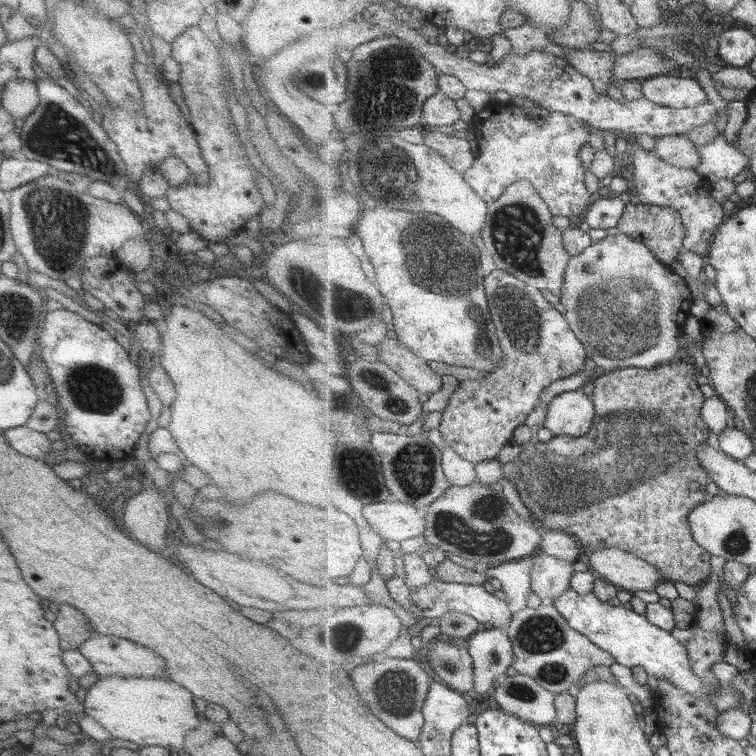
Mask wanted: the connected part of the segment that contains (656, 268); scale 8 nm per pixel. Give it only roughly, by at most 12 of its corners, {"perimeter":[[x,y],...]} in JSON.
{"perimeter":[[619,232],[572,257],[561,303],[603,376],[668,365],[685,277]]}

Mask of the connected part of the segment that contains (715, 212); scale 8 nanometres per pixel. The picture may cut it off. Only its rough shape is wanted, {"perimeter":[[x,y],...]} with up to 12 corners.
{"perimeter":[[624,135],[634,187],[651,205],[675,208],[683,249],[710,252],[728,219],[695,169],[665,162]]}

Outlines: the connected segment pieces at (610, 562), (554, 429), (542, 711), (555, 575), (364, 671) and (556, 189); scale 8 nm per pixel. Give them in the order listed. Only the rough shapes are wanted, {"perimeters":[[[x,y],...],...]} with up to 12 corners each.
{"perimeters":[[[625,550],[587,555],[590,570],[619,589],[653,592],[659,567]],[[582,391],[557,396],[545,427],[554,435],[587,435],[597,416]],[[505,675],[494,690],[501,710],[548,725],[556,693],[533,677]],[[534,556],[532,590],[553,604],[571,587],[573,562]],[[410,659],[364,662],[353,677],[375,716],[418,741],[437,682]],[[493,100],[463,175],[485,202],[526,180],[555,216],[590,208],[588,122]]]}

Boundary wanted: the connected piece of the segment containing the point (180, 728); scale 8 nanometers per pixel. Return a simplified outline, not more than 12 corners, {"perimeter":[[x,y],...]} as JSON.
{"perimeter":[[99,675],[83,714],[177,752],[203,725],[167,678]]}

